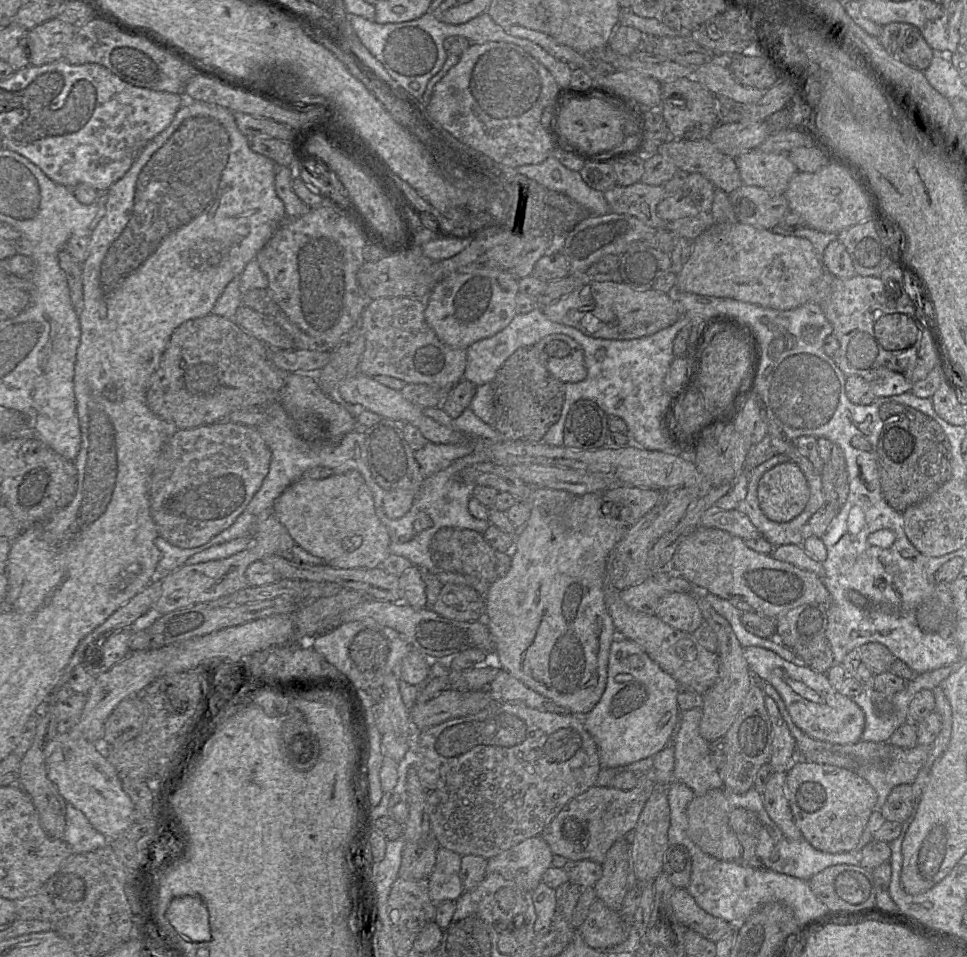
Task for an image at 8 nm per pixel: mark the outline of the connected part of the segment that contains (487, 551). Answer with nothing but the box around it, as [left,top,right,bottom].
[429,527,510,584]

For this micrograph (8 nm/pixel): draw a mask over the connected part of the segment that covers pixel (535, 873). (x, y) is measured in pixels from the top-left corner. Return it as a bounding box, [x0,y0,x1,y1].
[486,835,553,892]

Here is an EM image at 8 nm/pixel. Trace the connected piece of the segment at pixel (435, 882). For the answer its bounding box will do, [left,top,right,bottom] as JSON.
[428,847,464,902]

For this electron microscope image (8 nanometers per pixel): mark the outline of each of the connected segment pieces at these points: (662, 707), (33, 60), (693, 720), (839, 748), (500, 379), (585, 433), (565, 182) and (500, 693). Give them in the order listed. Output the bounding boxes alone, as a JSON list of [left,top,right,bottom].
[[582,636,680,769],[26,17,77,66],[673,706,724,796],[762,683,931,851],[490,346,565,442],[563,401,607,449],[515,155,611,215],[488,669,571,714]]

